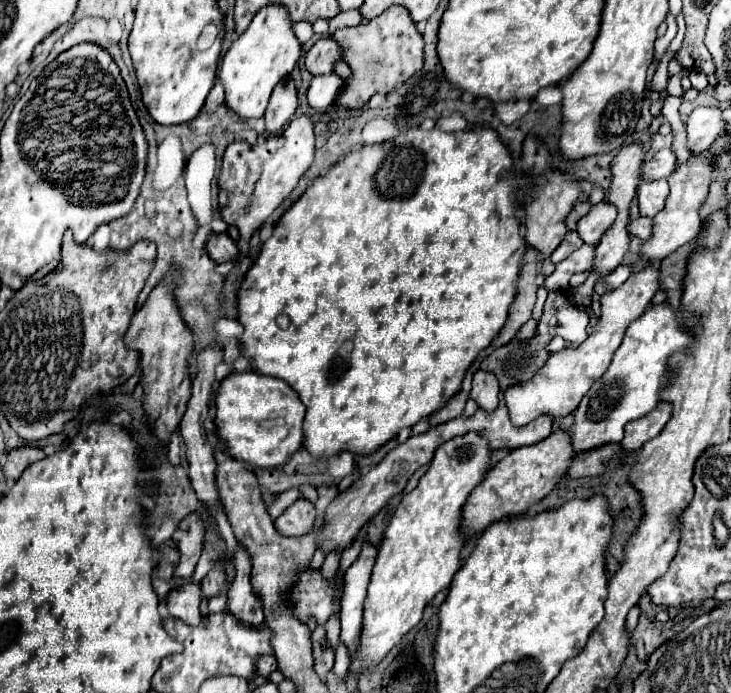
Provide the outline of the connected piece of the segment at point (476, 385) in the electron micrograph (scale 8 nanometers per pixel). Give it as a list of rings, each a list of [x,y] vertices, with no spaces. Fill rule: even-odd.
[[[479,369],[473,375],[471,399],[479,407],[483,407],[483,411],[495,411],[495,407],[499,405],[499,383],[497,383],[495,375]]]

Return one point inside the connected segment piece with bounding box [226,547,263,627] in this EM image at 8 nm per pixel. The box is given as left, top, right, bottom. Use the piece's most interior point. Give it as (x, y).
(242, 602)

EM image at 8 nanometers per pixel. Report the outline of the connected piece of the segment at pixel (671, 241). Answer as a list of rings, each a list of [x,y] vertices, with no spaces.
[[[703,153],[703,155],[693,155],[685,165],[679,165],[671,173],[671,177],[667,177],[671,195],[667,199],[665,209],[653,217],[653,233],[651,233],[651,239],[647,239],[639,251],[641,259],[663,261],[667,255],[677,251],[681,245],[685,245],[697,237],[697,233],[701,229],[699,207],[709,193],[709,183],[713,179],[713,173],[715,173],[715,169],[711,167],[711,159],[705,157],[705,153]]]

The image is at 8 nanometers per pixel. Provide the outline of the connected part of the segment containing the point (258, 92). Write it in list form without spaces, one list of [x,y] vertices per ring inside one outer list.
[[[281,5],[263,7],[247,31],[225,53],[219,69],[219,79],[225,87],[225,105],[241,119],[259,119],[265,115],[273,87],[291,75],[301,55],[301,43],[297,41],[287,9]]]

